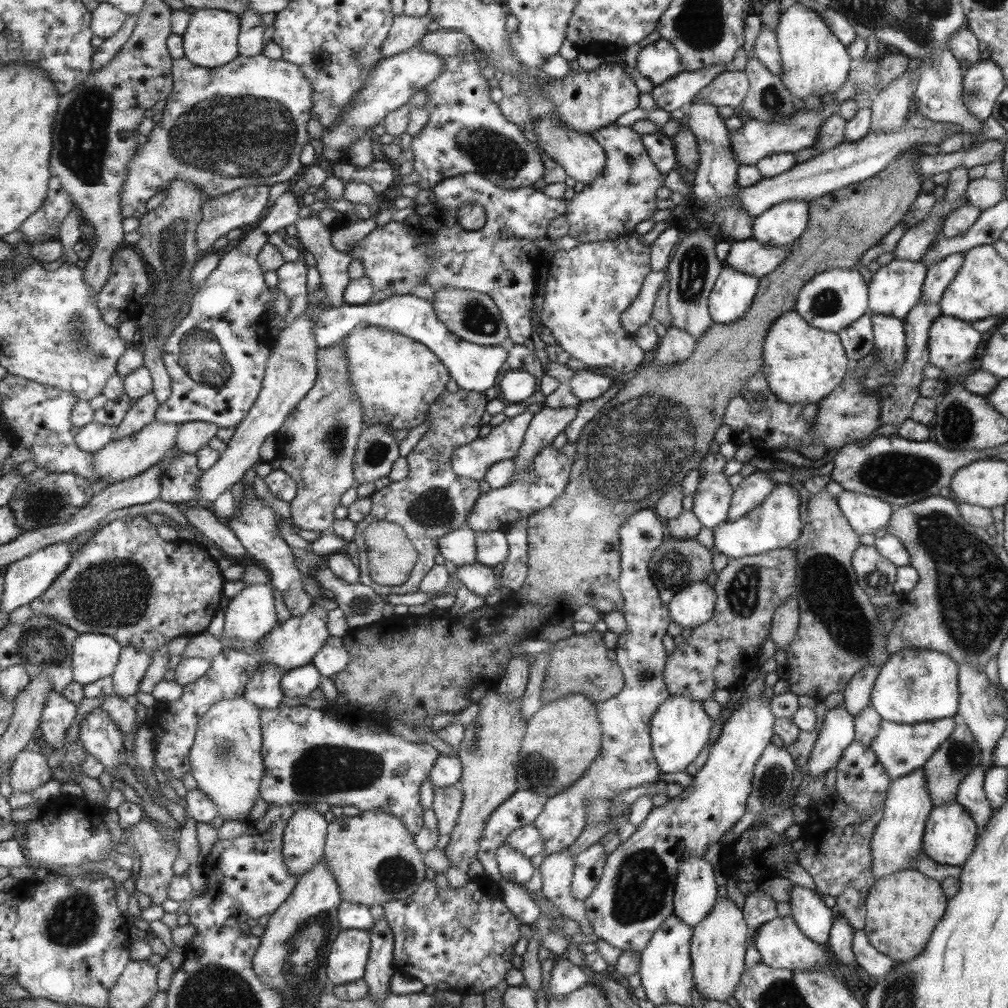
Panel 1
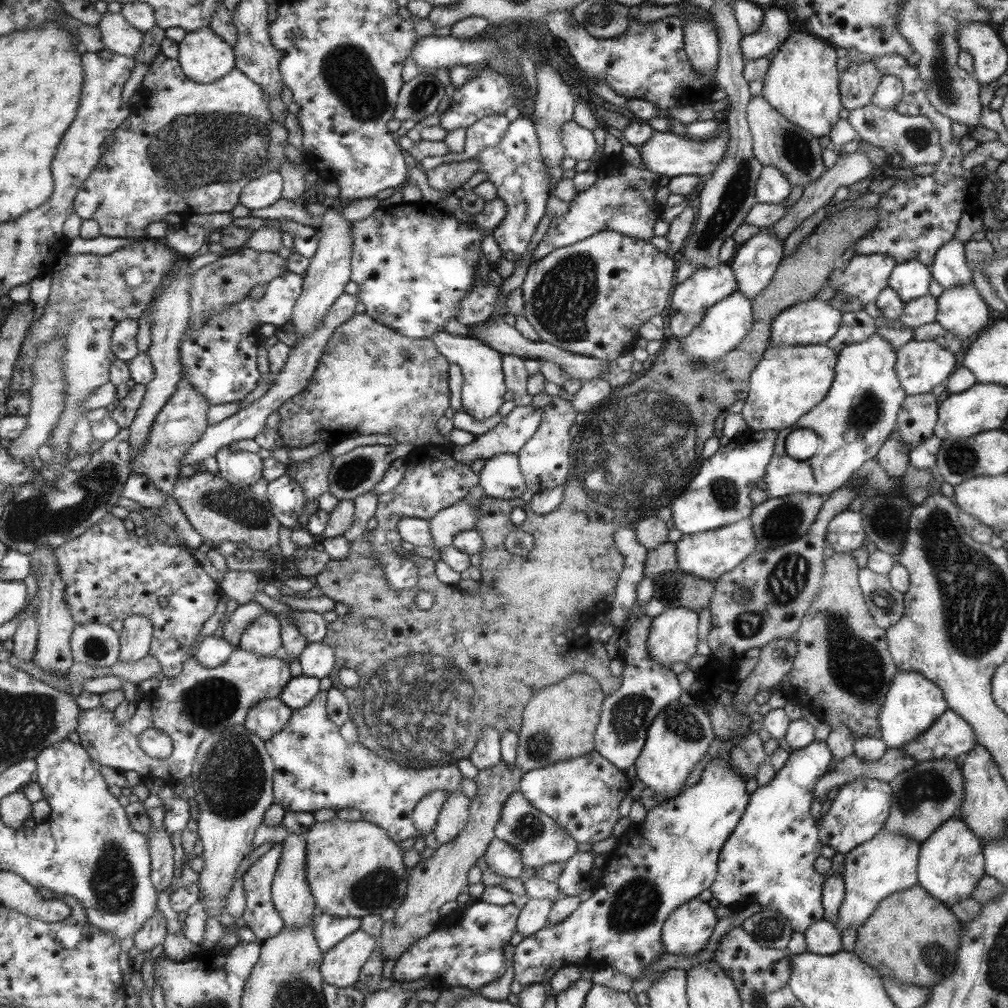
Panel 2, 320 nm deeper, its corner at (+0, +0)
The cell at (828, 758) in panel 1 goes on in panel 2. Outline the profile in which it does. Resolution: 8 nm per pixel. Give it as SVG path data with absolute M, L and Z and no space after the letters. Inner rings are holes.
M811 741L808 746L792 751L785 764L773 775L769 784L757 787L751 794L736 828L720 848L716 878L708 888L718 904L729 909L742 909L749 904L760 904L762 910L774 910L790 922L792 932L805 932L815 921L824 918L821 898L823 876L813 870L813 862L821 850L817 840L815 820L809 814L811 790L820 776L827 772L827 764L833 762L833 754L827 744Z

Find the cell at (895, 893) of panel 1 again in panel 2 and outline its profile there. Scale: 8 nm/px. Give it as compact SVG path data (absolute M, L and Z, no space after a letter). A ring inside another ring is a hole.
M915 884L912 888L890 894L889 897L880 902L872 916L856 930L853 952L857 958L863 963L867 963L885 979L931 988L941 979L953 975L953 971L955 971L962 925L959 919L948 909L948 906Z

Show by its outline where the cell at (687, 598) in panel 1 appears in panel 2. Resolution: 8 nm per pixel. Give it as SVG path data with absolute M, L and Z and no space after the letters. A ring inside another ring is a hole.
M667 607L664 612L651 619L651 626L648 630L647 649L648 657L652 658L653 662L661 666L671 666L675 662L686 663L694 654L695 646L697 646L697 612L693 612L684 607Z

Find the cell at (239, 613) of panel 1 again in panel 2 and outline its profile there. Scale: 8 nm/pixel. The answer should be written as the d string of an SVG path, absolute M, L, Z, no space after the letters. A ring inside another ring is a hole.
M265 610L242 636L239 647L261 656L275 656L282 646L282 626L278 616Z

